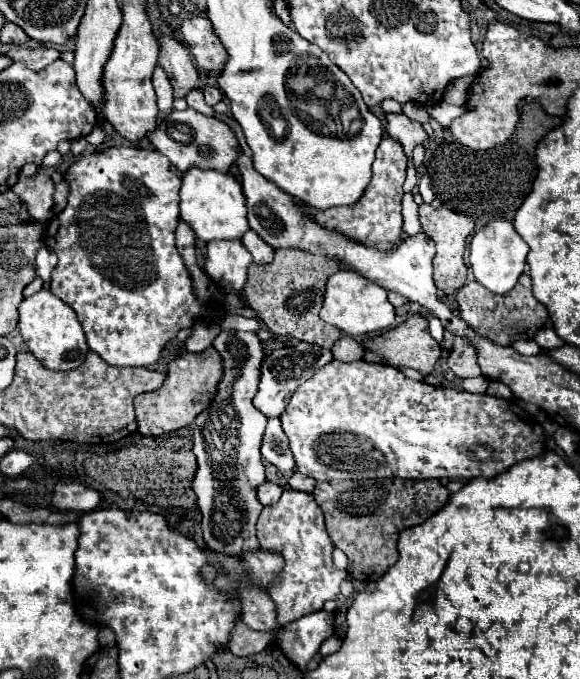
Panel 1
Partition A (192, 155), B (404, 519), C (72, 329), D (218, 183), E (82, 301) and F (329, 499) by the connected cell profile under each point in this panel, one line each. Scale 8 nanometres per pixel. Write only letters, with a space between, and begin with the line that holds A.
A
B F
C
D
E

